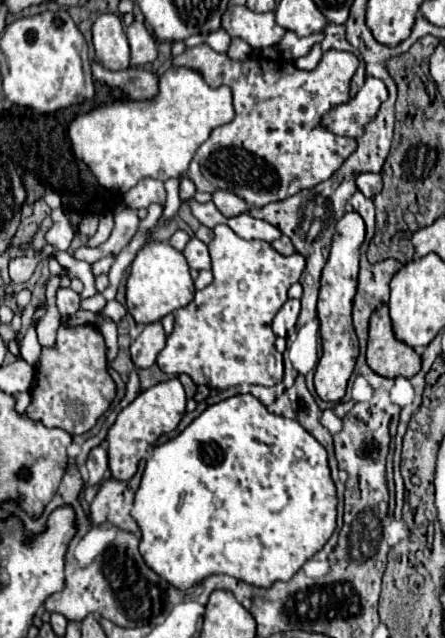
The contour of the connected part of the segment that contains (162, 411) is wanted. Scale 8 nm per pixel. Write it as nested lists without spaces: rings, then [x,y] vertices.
[[[169,379],[163,383],[157,383],[145,391],[141,391],[131,405],[127,405],[115,419],[113,427],[107,433],[107,453],[109,453],[109,469],[111,475],[117,481],[129,481],[135,471],[139,461],[145,457],[145,453],[153,447],[153,443],[165,435],[171,433],[183,413],[185,413],[185,391],[179,383],[179,379]]]

